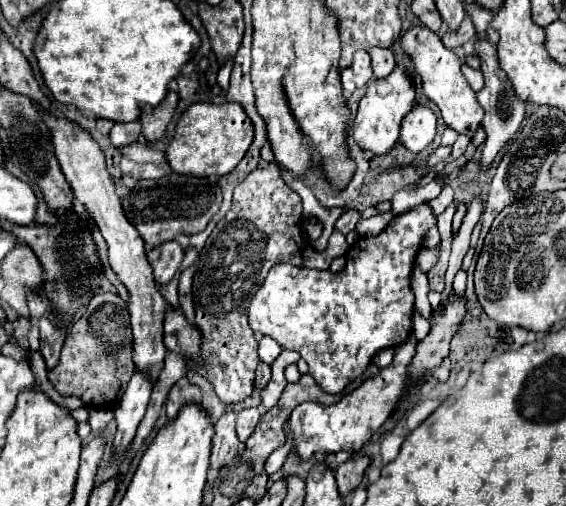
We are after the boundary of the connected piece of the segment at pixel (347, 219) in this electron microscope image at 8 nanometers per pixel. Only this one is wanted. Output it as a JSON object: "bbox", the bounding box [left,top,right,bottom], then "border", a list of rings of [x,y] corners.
{"bbox":[334,210,360,234],"border":[[[346,210],[346,212],[342,212],[342,216],[336,220],[336,226],[334,226],[334,228],[340,230],[342,234],[348,234],[348,232],[354,230],[358,218],[360,218],[360,212],[358,212],[358,210]]]}

